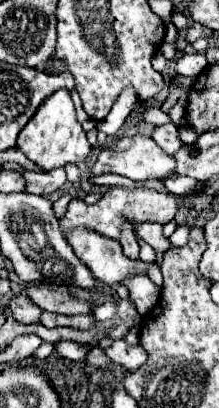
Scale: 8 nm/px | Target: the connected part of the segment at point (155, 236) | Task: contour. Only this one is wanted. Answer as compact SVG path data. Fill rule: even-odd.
M139 224L139 226L135 228L135 234L137 234L137 238L145 240L147 244L151 244L151 246L155 248L155 252L161 252L161 254L163 254L165 250L171 248L171 244L169 244L169 240L163 236L163 230L161 230L159 224Z

